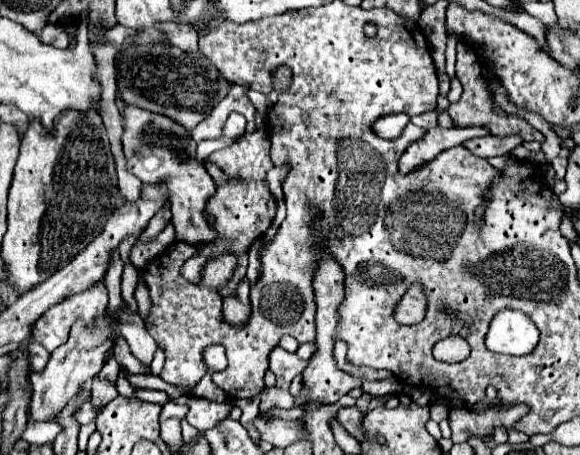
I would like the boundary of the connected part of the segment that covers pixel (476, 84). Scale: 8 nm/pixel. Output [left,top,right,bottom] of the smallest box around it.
[448,43,544,143]

